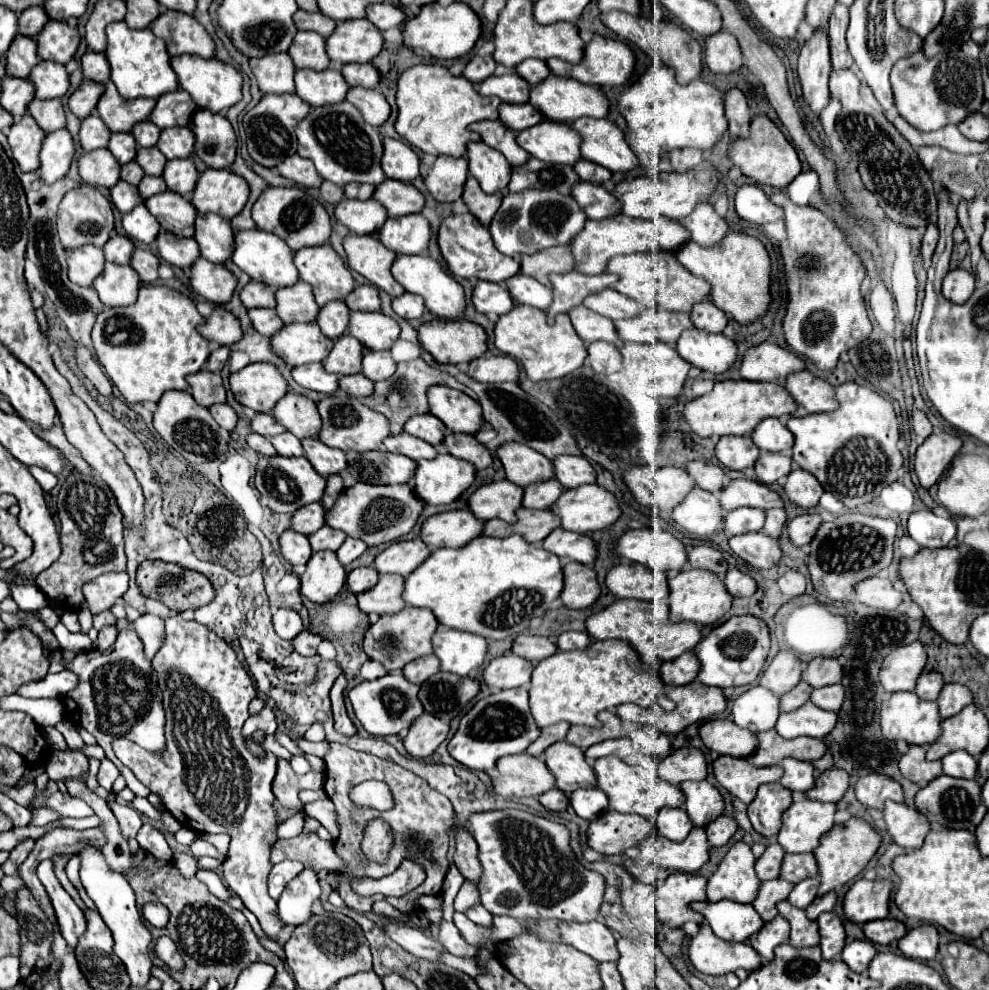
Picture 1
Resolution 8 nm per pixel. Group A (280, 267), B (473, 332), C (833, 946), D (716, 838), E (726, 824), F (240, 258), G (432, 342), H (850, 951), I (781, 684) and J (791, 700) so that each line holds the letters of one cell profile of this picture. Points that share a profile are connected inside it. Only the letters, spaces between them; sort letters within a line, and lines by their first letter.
A F
B G
C
D E
H
I
J

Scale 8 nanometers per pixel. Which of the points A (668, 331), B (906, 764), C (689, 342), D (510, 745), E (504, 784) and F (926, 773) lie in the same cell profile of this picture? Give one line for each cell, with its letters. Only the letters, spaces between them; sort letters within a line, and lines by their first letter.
A
B F
C
D
E

